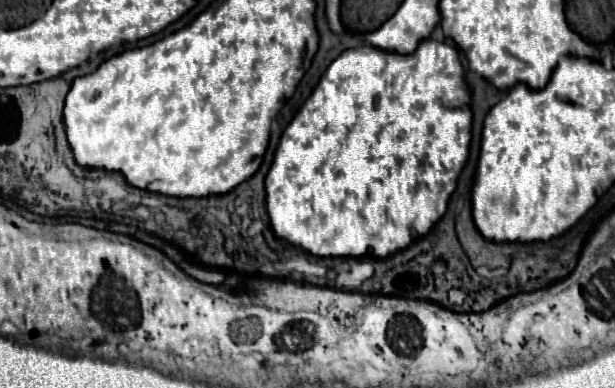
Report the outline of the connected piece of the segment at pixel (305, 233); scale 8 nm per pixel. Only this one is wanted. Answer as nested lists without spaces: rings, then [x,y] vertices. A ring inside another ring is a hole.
[[[426,39],[418,45],[412,55],[386,53],[374,47],[358,47],[344,51],[322,75],[318,87],[312,91],[308,101],[296,113],[292,123],[284,129],[272,167],[266,175],[266,211],[270,217],[270,227],[278,239],[284,239],[306,253],[316,257],[372,257],[384,259],[414,243],[418,237],[424,237],[434,223],[446,213],[448,199],[456,189],[456,179],[468,159],[470,145],[470,127],[472,127],[472,111],[470,111],[470,93],[466,89],[462,77],[462,63],[458,57],[458,49],[450,41],[432,41]],[[418,163],[418,171],[412,167]]]

